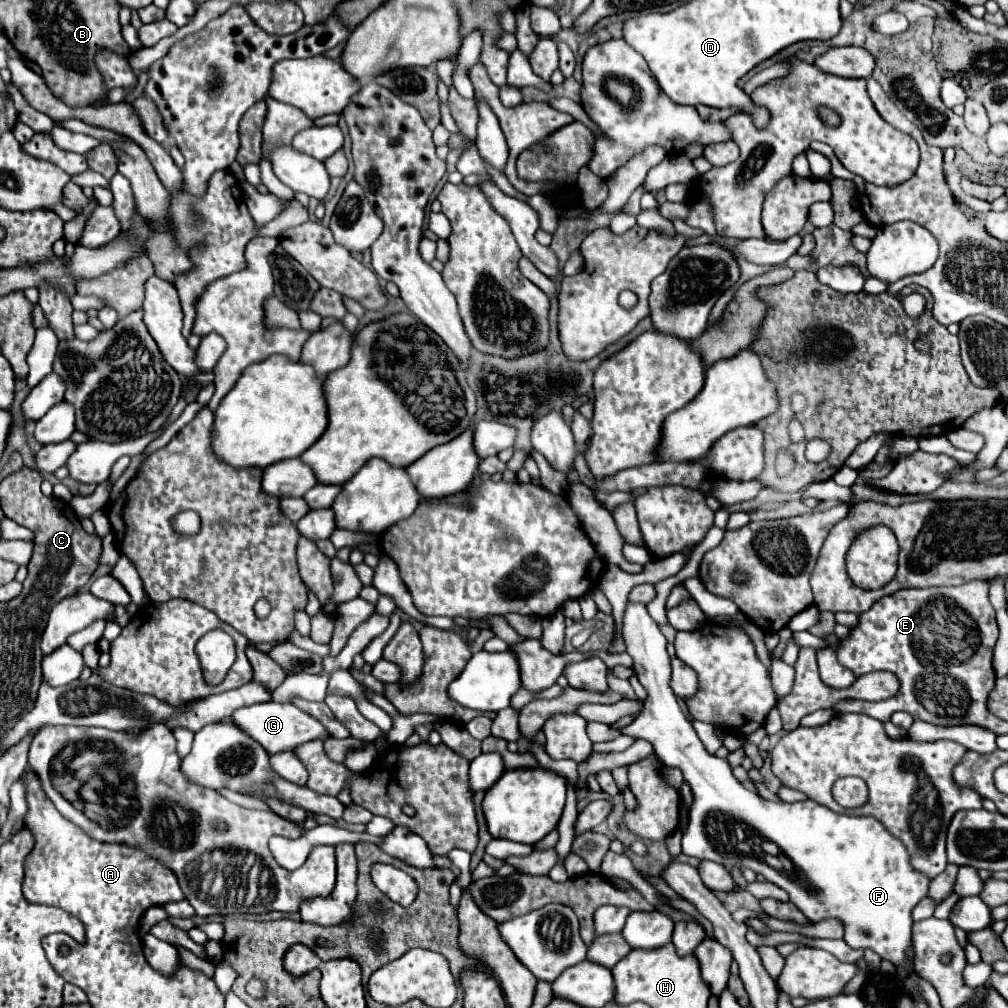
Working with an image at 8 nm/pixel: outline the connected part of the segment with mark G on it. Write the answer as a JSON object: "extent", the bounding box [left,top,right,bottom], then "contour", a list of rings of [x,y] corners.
{"extent":[233,703,329,755],"contour":[[[257,703],[257,705],[249,705],[243,709],[237,709],[233,713],[233,721],[255,741],[259,741],[267,753],[275,755],[279,751],[293,751],[297,749],[301,743],[313,741],[313,739],[327,739],[329,733],[327,729],[309,713],[301,711],[299,707],[295,707],[293,703]]]}

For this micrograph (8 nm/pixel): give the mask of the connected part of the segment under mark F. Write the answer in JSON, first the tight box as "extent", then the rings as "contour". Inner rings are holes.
{"extent":[619,603,929,965],"contour":[[[627,603],[623,613],[623,641],[627,653],[633,657],[633,671],[639,683],[647,691],[645,709],[635,717],[629,727],[619,729],[623,735],[633,739],[649,741],[657,757],[663,765],[679,767],[683,771],[685,781],[693,793],[693,805],[689,809],[689,825],[683,833],[683,853],[715,861],[723,867],[737,867],[737,869],[751,869],[761,873],[767,881],[775,883],[777,887],[789,893],[791,903],[795,903],[809,921],[821,921],[837,917],[845,925],[845,943],[855,949],[873,949],[881,959],[891,961],[893,965],[901,965],[905,961],[905,951],[911,945],[911,909],[927,895],[929,879],[915,871],[909,865],[909,855],[905,845],[895,839],[883,823],[873,817],[849,817],[829,811],[827,807],[805,799],[799,803],[783,803],[783,801],[769,801],[759,797],[753,791],[747,791],[731,773],[727,759],[717,759],[709,755],[703,743],[699,741],[695,729],[691,727],[689,717],[681,711],[673,689],[669,687],[671,677],[671,663],[667,655],[667,639],[659,631],[659,625],[647,613],[643,603]],[[767,841],[775,843],[779,851],[767,851]]]}

